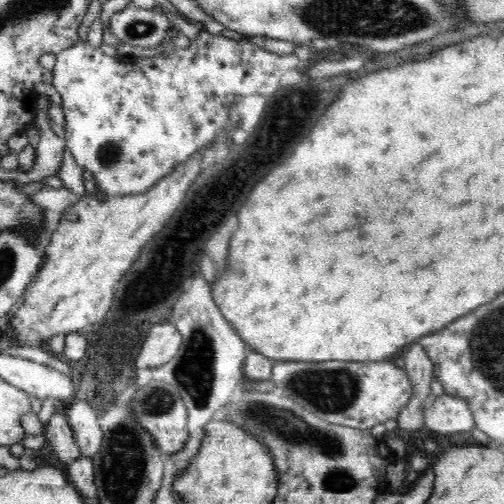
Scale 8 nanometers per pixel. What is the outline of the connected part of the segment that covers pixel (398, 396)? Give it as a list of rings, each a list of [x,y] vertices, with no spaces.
[[[386,359],[370,363],[280,361],[272,366],[270,379],[282,394],[326,422],[360,431],[370,430],[376,424],[384,424],[386,420],[396,420],[400,408],[410,402],[414,392],[406,369]]]

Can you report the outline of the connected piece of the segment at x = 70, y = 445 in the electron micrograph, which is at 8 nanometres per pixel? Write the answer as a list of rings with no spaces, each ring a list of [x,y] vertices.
[[[55,412],[48,423],[45,425],[45,436],[53,446],[55,455],[52,461],[60,466],[68,466],[73,460],[76,460],[80,454],[80,447],[73,438],[73,432],[70,423],[66,419],[64,412]]]

